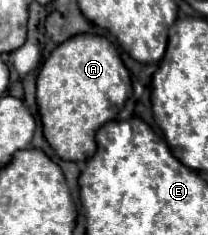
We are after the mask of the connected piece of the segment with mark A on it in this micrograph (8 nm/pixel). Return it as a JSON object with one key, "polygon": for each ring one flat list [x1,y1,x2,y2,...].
{"polygon":[[77,35,61,43,36,77,36,99,43,135,65,161,85,161,95,153,95,131,117,117,125,105,131,79,115,45,101,35]]}

